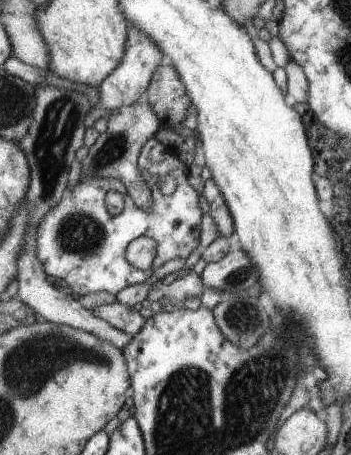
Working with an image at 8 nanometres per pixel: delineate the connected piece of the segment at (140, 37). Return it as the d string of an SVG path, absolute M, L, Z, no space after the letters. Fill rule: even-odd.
M136 25L127 27L127 42L124 55L118 67L98 87L99 107L105 110L118 109L143 100L145 91L151 82L153 73L162 61L162 50Z

